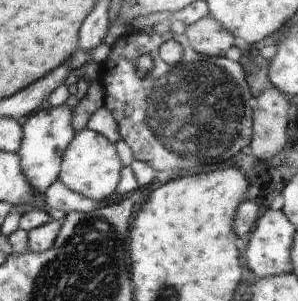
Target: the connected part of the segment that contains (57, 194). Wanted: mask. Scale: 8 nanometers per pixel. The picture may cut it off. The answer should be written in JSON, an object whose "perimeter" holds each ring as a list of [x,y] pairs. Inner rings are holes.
{"perimeter":[[[60,179],[52,183],[52,186],[43,195],[45,204],[49,208],[58,209],[64,214],[92,212],[103,204],[100,201],[94,201],[94,199],[89,199],[70,191],[64,183],[60,183]]]}

